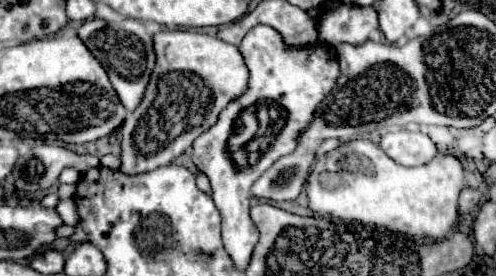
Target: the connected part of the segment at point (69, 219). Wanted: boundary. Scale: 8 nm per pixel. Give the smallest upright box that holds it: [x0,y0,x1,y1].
[56,198,79,227]

